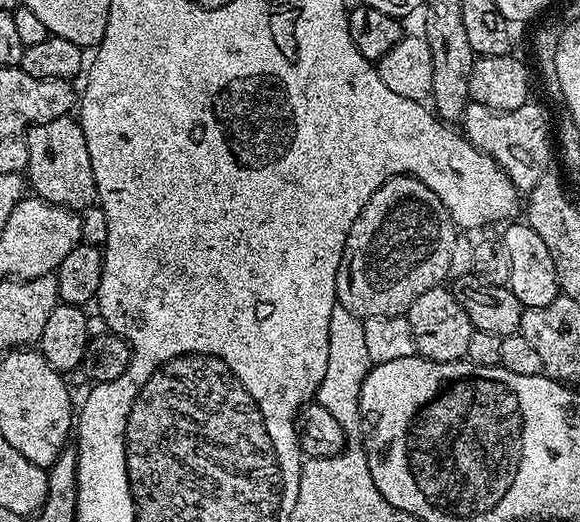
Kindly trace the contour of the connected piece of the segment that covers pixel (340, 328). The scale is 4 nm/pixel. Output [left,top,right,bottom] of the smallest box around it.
[317,305,371,424]

